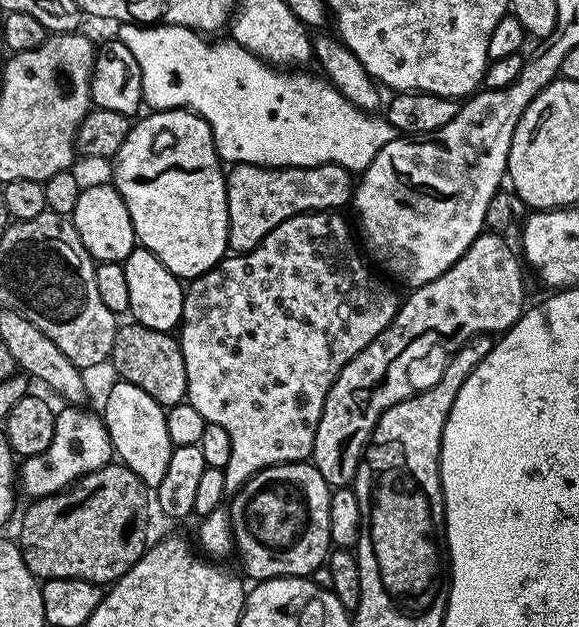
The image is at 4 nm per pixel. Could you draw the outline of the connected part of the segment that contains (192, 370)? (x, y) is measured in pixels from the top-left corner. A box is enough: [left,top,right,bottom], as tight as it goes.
[177,210,401,492]

